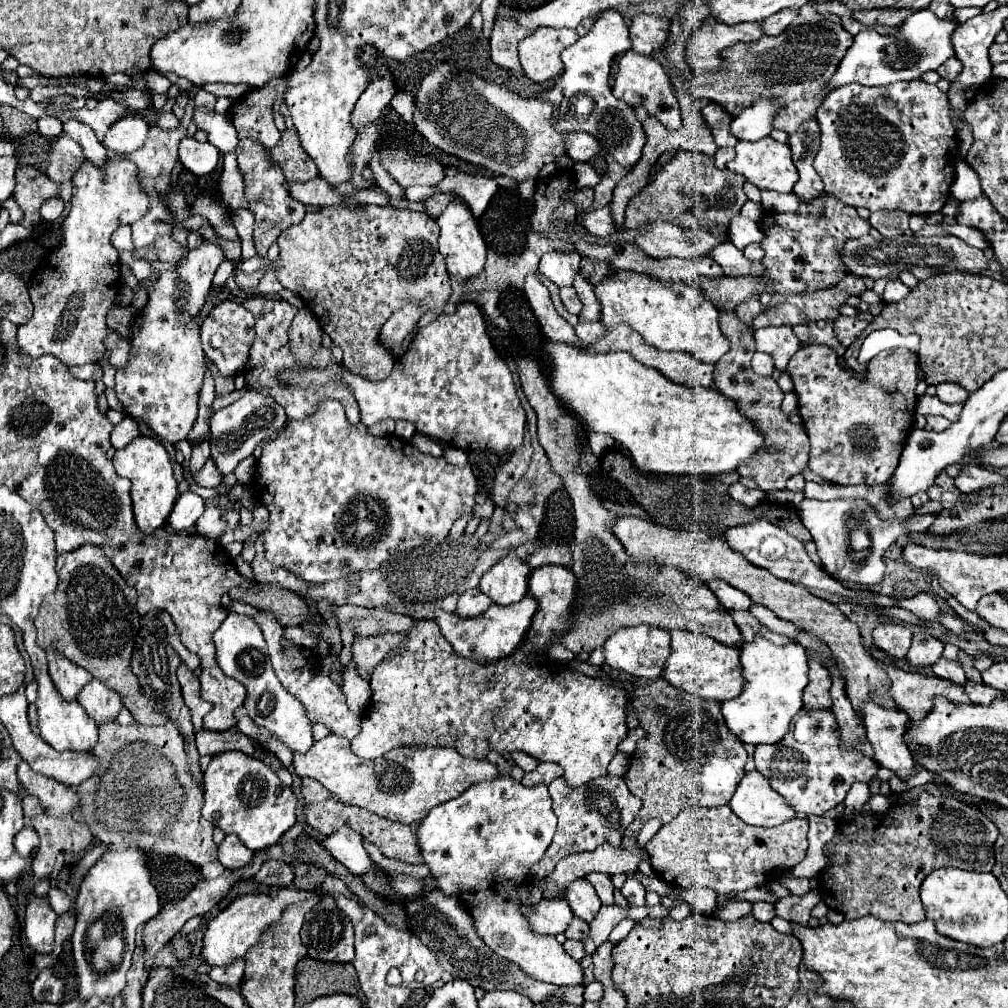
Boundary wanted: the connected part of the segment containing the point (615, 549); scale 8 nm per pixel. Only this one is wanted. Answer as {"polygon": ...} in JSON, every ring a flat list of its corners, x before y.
{"polygon":[[519,356,515,360,523,392,533,410,537,412,539,444,547,452,553,470,563,478,575,510,575,542,571,544,571,570,577,576,577,596,571,606,571,624,557,640,573,654,593,652,601,646,605,638,609,638,609,634,618,629,649,624,665,630,681,628,701,632,719,640,725,646,741,648,745,644,741,630,733,622,731,614,717,602,717,598,713,598,713,592,705,584,685,576,685,572,673,566,657,566,653,562,637,564,633,558,629,558,617,536,609,532,611,526,619,520,619,516,611,510,605,510,597,496,589,490,587,474,597,468,597,458,591,454,591,450,579,446,575,420,567,418,561,412,557,398,551,394,539,372,537,362,527,356]]}

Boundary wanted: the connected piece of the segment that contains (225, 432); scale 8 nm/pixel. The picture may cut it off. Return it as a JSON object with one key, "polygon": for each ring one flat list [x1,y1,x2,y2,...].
{"polygon":[[249,390,243,392,243,396,237,402,217,410,211,416,209,444,211,444,211,458,217,462,217,468,221,468,221,474,225,476,233,472,241,460,253,454,259,442,269,440,271,434,279,432,285,426,285,422,287,422,287,414,283,406,279,406,273,398,265,398]]}

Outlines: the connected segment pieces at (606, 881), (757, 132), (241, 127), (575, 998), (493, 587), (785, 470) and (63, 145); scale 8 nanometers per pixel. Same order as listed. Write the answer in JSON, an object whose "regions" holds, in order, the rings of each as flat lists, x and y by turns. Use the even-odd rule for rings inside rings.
{"regions":[[[593,872,593,874,587,876,587,880,593,884,593,888,595,888,599,900,601,900,603,904,607,904,607,906,609,906,609,904,615,904,615,902,613,902,613,884,611,884,611,876]],[[759,98,731,122,731,132,739,140,761,140,771,134,773,120,779,112,777,98]],[[275,78,269,86,257,88,235,100,227,112,229,120,237,128,239,138,253,138,265,148,273,148,281,140,281,132,273,124,271,108,275,96,285,90,285,78]],[[433,890,433,892,427,892,421,898,409,902,407,904,407,914,409,914,411,932,421,942,425,942,425,946,435,950,441,966,445,966,445,970,451,970,451,974,455,978,465,980,471,986,483,988,485,992,495,992,495,990,519,992,519,994,525,994,527,998,531,998,533,1004,545,1002,547,996,555,996,555,998,561,998,567,1004,583,1006,583,986,557,988,553,984,533,980,519,966,515,966,513,962,497,956,489,946,485,946,485,942,477,936,477,930,475,930,471,914,461,904,459,898,445,896,443,892]],[[515,554,499,560,487,574,481,578,481,592,487,594,493,604,511,606,527,596,529,590,529,576,531,568,517,560]],[[735,314,719,316,719,324,721,324,723,334,731,342,731,350,715,364,715,372,713,372,715,388,721,390,721,394,737,398,741,410,745,410,749,416,755,418,753,422,757,422,757,426,761,426,761,432,765,434,765,438,769,438,769,446,773,446,773,450,765,450,765,454,757,454,757,458,753,458,753,462,747,462,745,466,741,466,739,476,755,480,763,492,785,490,787,480,795,474,801,474,807,468,809,448,811,448,809,436,807,436,803,424,791,422,789,414,785,414,781,410,781,400,785,394,779,388,779,384,771,376,765,378,765,376,759,376,753,372,751,360,756,352,753,332,747,326,741,326,741,322,737,320]],[[67,134,53,138,51,148,43,162,39,162,39,172,43,172,53,182,67,182,73,176,73,170,83,162,81,146,73,142]]]}

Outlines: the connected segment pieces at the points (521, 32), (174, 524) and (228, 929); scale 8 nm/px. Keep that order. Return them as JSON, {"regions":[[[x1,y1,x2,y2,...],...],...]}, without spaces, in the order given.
{"regions":[[[495,18,495,26,493,26,493,34,491,34,491,56,493,62,499,66,519,66,519,54,517,54,517,44,525,38,531,36,533,30,517,26,515,20,507,20,507,18]],[[191,490,179,494,175,508,171,512,171,518,169,518,169,526,177,532,193,528,205,510,204,502,205,500,201,496]],[[279,888,275,896,269,894,247,894,237,898,235,902,231,902,219,916,215,916,203,936,203,958,209,966,223,966,223,964,231,964,235,958,243,958,243,954,255,946,259,942,261,932,279,920,281,912,285,906,299,902,305,894,309,892,301,892,301,890,293,890,293,888]]]}

